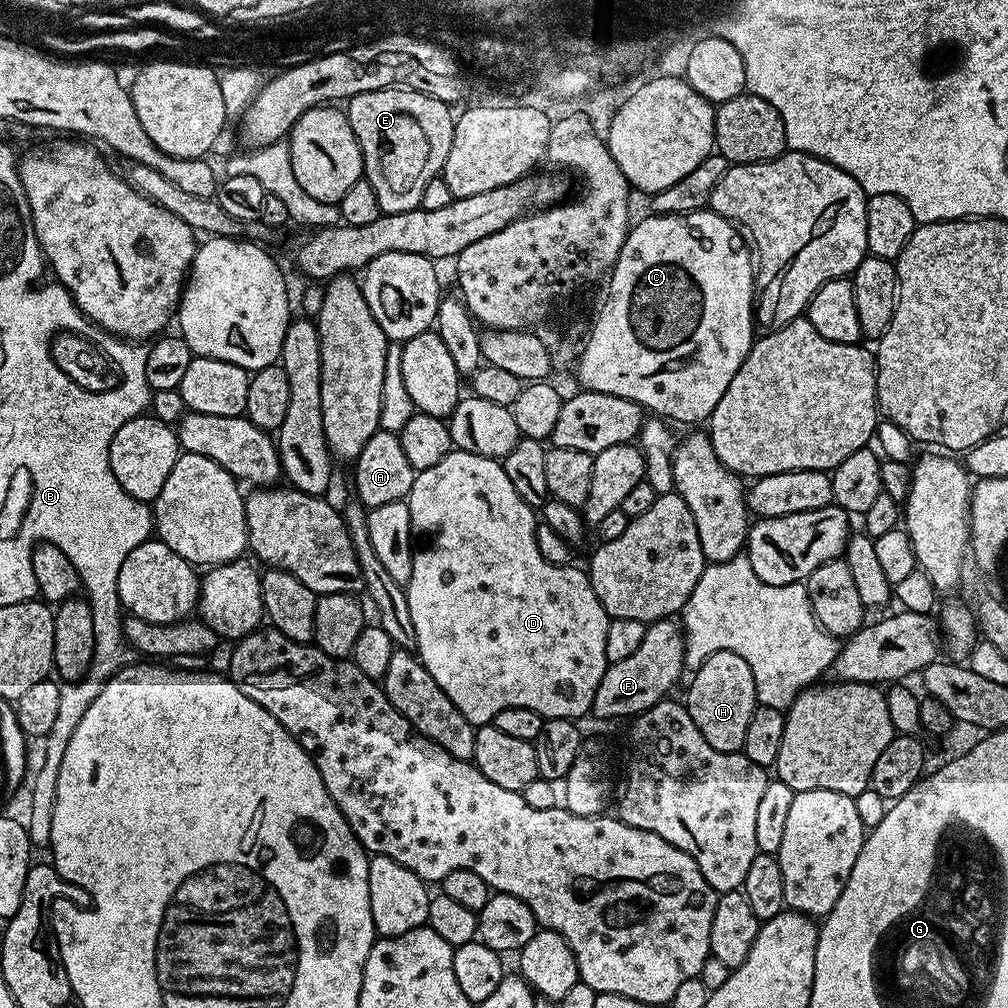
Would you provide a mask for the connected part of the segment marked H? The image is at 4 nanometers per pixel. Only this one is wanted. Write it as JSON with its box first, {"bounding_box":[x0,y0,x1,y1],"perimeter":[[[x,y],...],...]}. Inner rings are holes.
{"bounding_box":[682,650,758,752],"perimeter":[[[730,650],[710,654],[700,668],[691,673],[688,693],[682,697],[682,703],[688,709],[694,726],[719,752],[739,752],[746,742],[746,730],[750,727],[750,718],[758,707],[754,690],[754,674],[746,666],[746,658],[738,658]]]}

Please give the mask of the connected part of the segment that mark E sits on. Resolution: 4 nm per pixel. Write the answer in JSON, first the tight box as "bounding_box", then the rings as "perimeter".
{"bounding_box":[347,86,454,214],"perimeter":[[[397,86],[370,90],[347,101],[348,121],[360,143],[364,159],[363,179],[374,186],[381,213],[402,214],[420,207],[426,186],[432,179],[443,173],[446,158],[450,158],[450,146],[454,142],[454,112],[443,100],[417,92],[414,88]]]}

